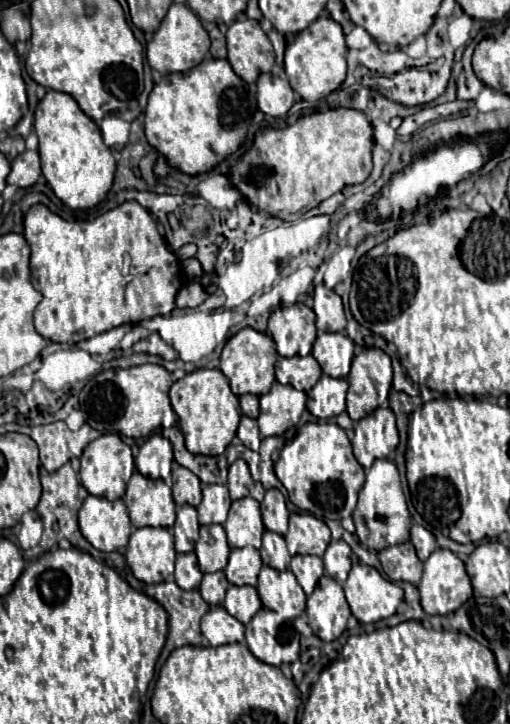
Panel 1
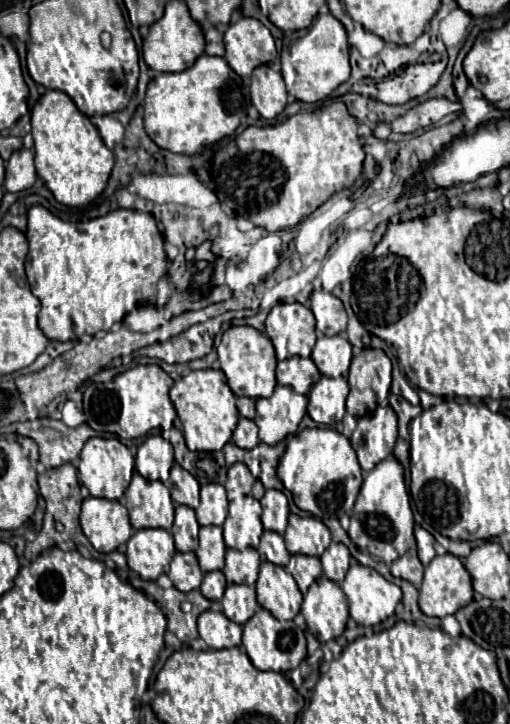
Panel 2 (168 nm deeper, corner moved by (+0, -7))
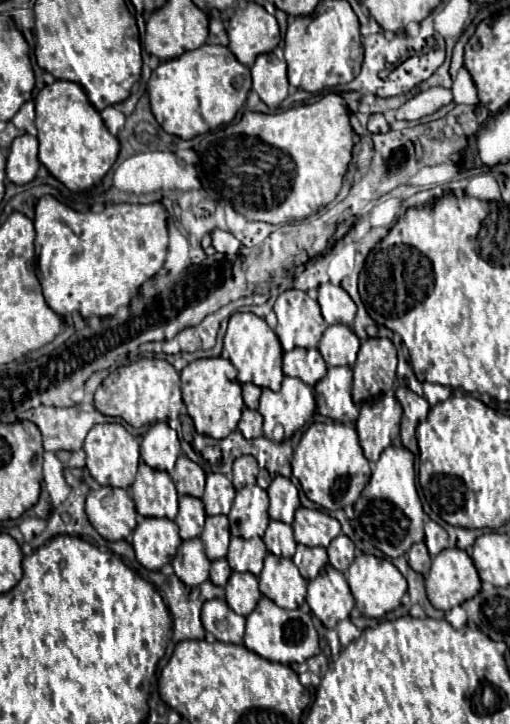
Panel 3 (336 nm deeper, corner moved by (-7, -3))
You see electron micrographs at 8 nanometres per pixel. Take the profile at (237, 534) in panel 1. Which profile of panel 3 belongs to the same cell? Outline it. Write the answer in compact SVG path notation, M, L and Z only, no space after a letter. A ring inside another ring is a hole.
M249 485L247 489L237 491L233 501L229 521L231 521L231 535L251 539L255 535L263 537L269 525L269 497L267 491L259 485Z

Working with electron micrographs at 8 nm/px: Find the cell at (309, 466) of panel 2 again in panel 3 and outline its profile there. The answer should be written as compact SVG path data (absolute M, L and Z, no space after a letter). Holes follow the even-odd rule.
M313 423L303 433L291 467L305 495L329 511L353 505L371 477L371 467L363 455L355 429L343 423Z

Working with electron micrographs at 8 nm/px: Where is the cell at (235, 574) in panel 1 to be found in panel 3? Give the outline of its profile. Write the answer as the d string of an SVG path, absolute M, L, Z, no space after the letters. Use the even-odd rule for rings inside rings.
M231 537L229 551L227 551L227 561L233 571L241 573L253 573L259 575L263 569L263 559L267 555L267 547L261 537Z

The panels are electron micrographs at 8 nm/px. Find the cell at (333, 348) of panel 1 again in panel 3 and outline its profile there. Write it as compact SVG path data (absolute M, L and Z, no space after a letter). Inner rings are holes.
M331 325L325 329L319 341L319 351L329 367L337 367L337 365L353 367L355 355L359 351L359 339L351 331L351 327Z

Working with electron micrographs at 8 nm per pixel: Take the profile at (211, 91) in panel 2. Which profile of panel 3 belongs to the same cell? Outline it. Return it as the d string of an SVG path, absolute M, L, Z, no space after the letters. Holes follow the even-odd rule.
M201 45L183 55L161 61L147 83L150 108L156 121L167 133L181 139L215 131L229 123L247 101L251 89L251 71L223 45Z

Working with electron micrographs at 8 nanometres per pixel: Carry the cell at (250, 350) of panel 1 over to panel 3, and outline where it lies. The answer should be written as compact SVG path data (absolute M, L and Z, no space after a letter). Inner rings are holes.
M233 313L225 333L225 353L229 361L235 365L235 369L239 371L237 375L239 383L255 383L271 391L277 391L281 387L283 349L279 345L275 331L265 323L265 319L257 317L255 313Z

